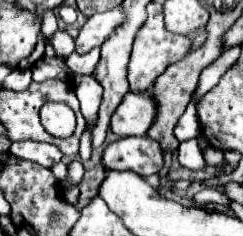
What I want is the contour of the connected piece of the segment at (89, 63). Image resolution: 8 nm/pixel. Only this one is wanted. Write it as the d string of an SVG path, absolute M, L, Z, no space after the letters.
M100 47L93 48L90 54L76 54L72 52L70 56L64 58L66 66L76 75L91 75L100 59Z

